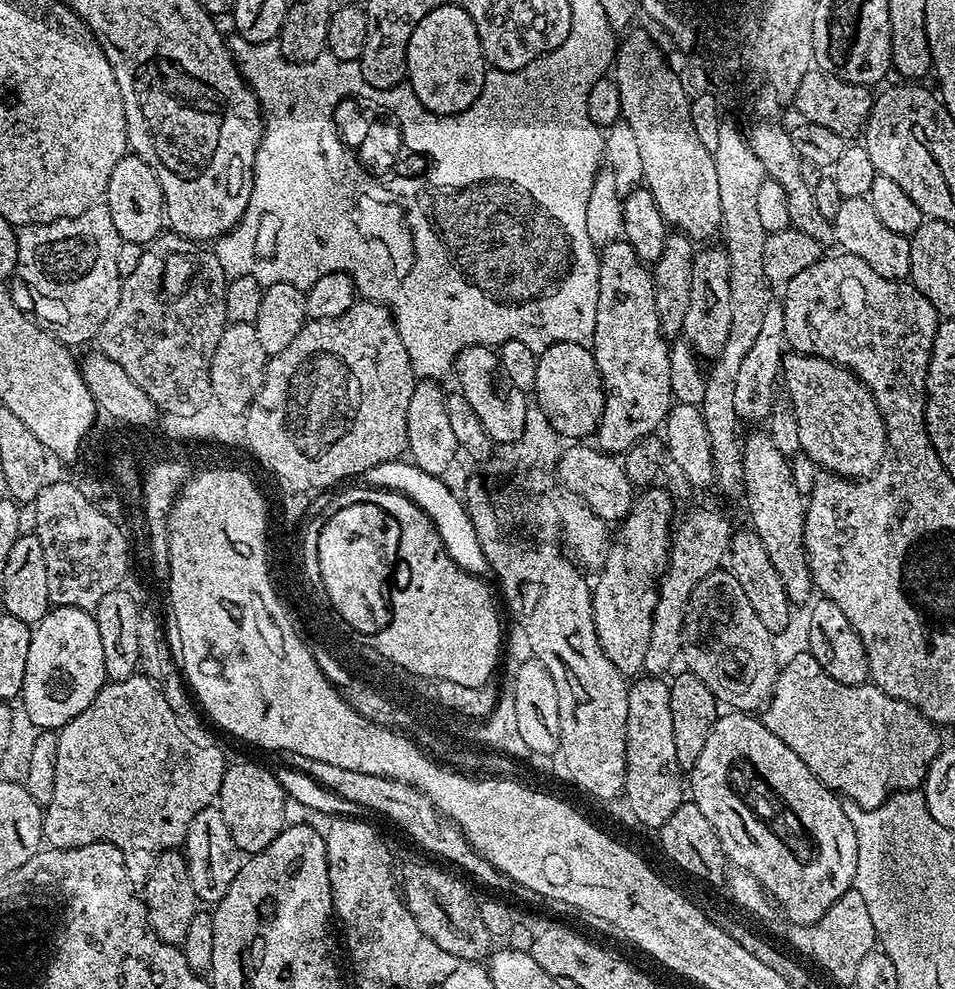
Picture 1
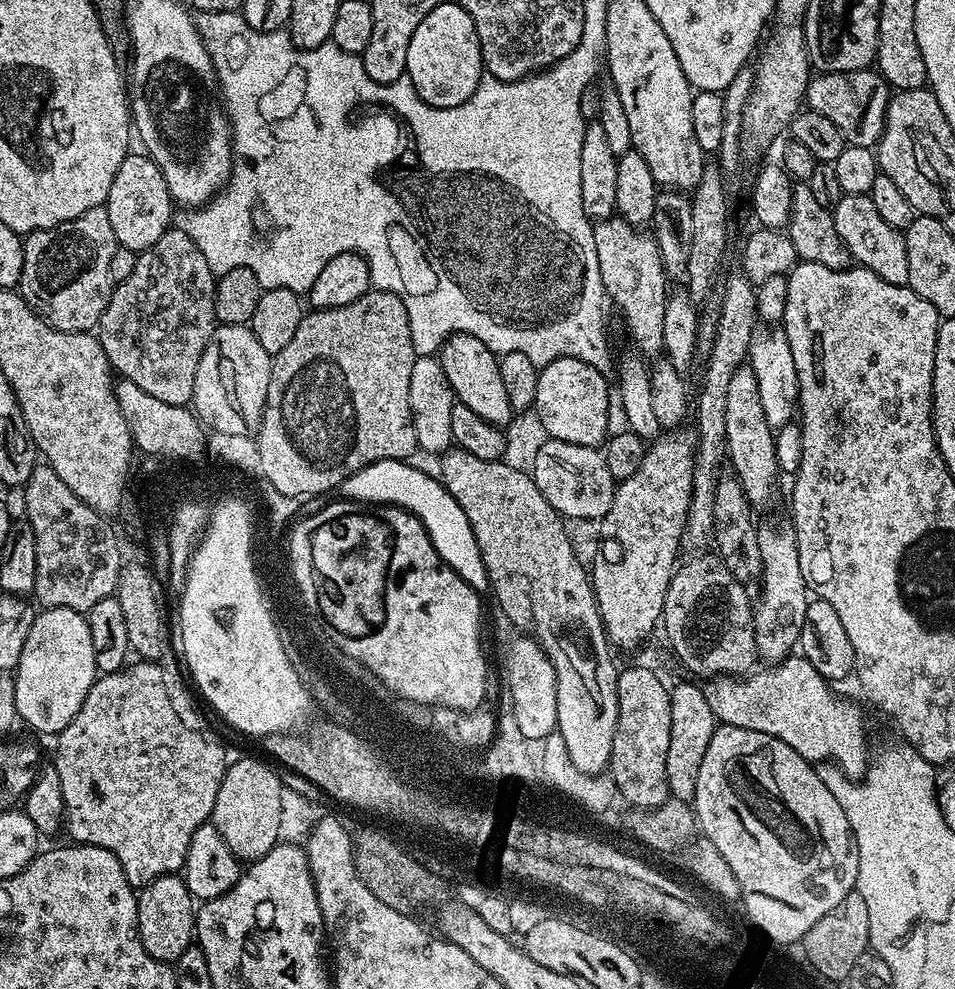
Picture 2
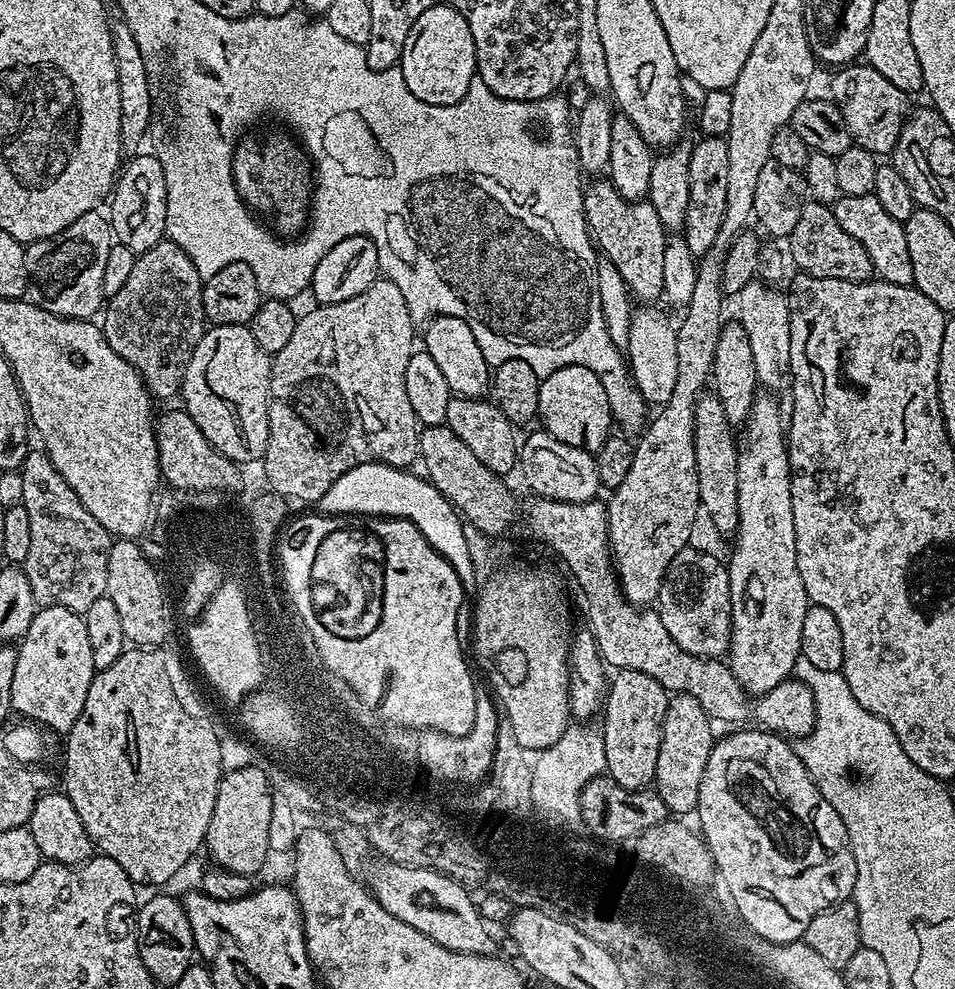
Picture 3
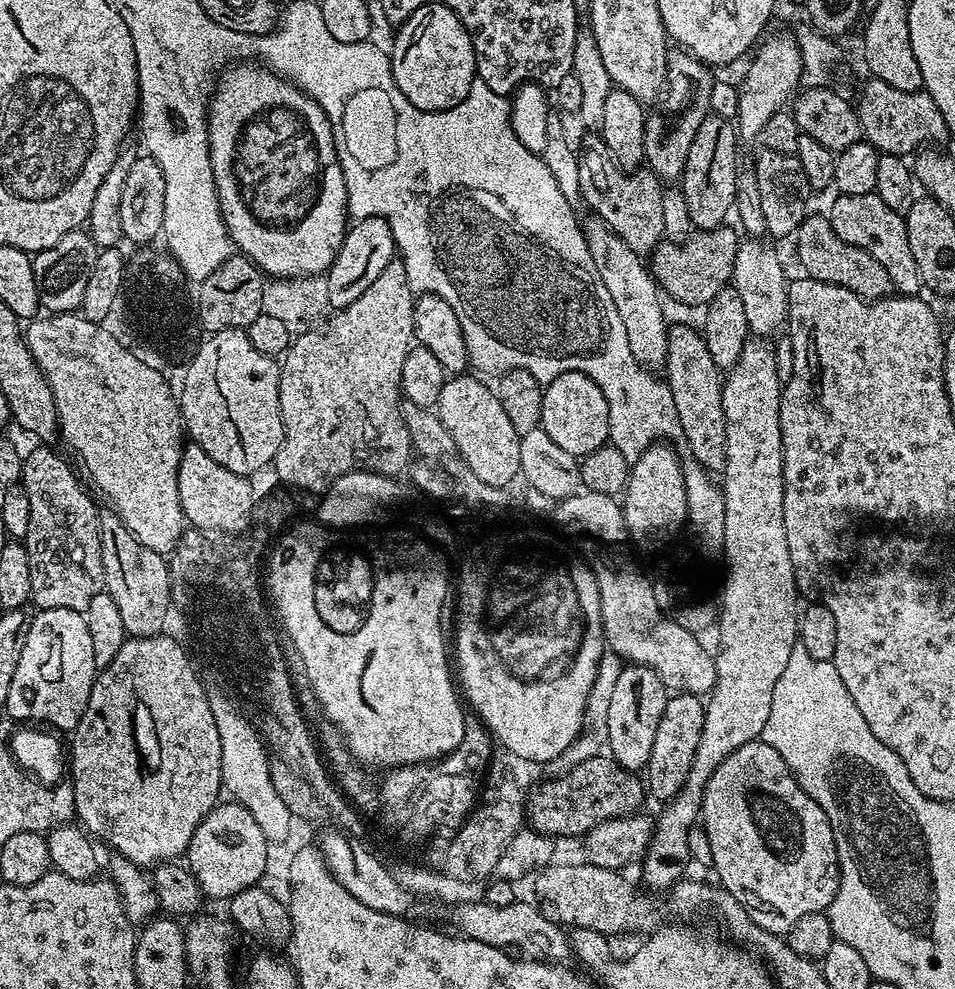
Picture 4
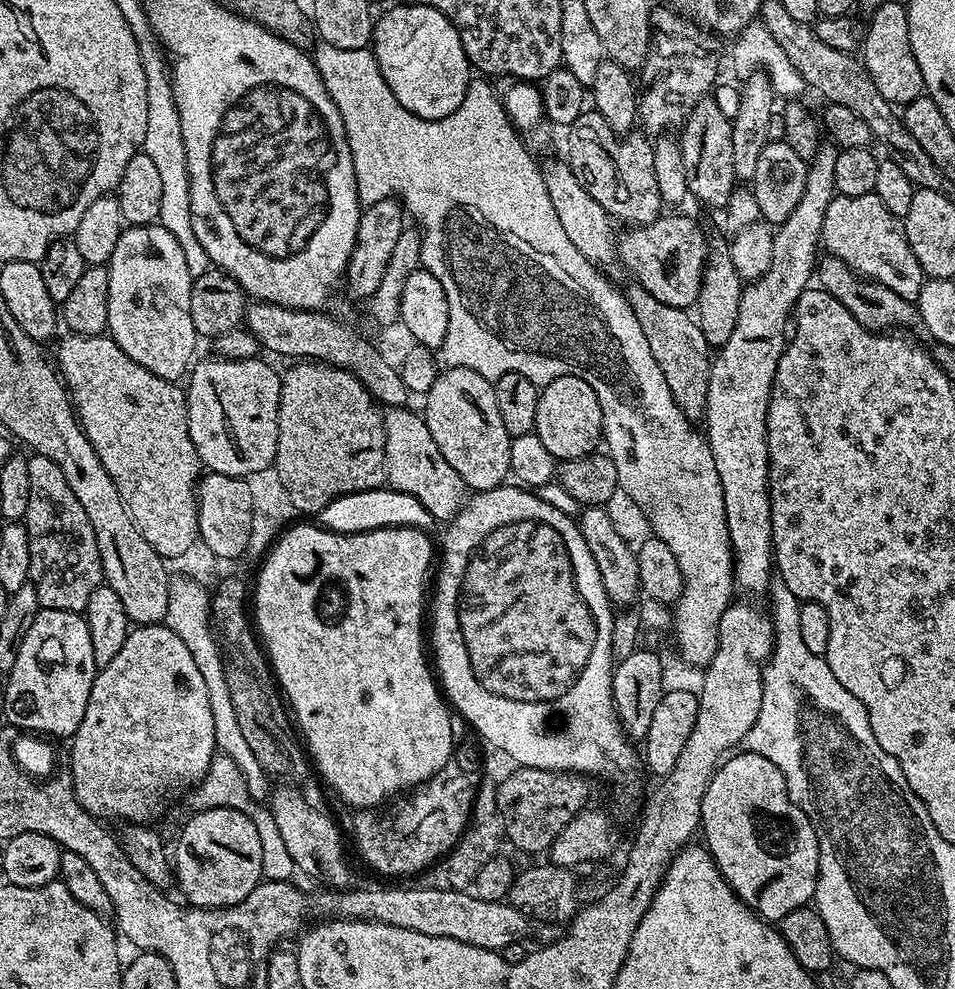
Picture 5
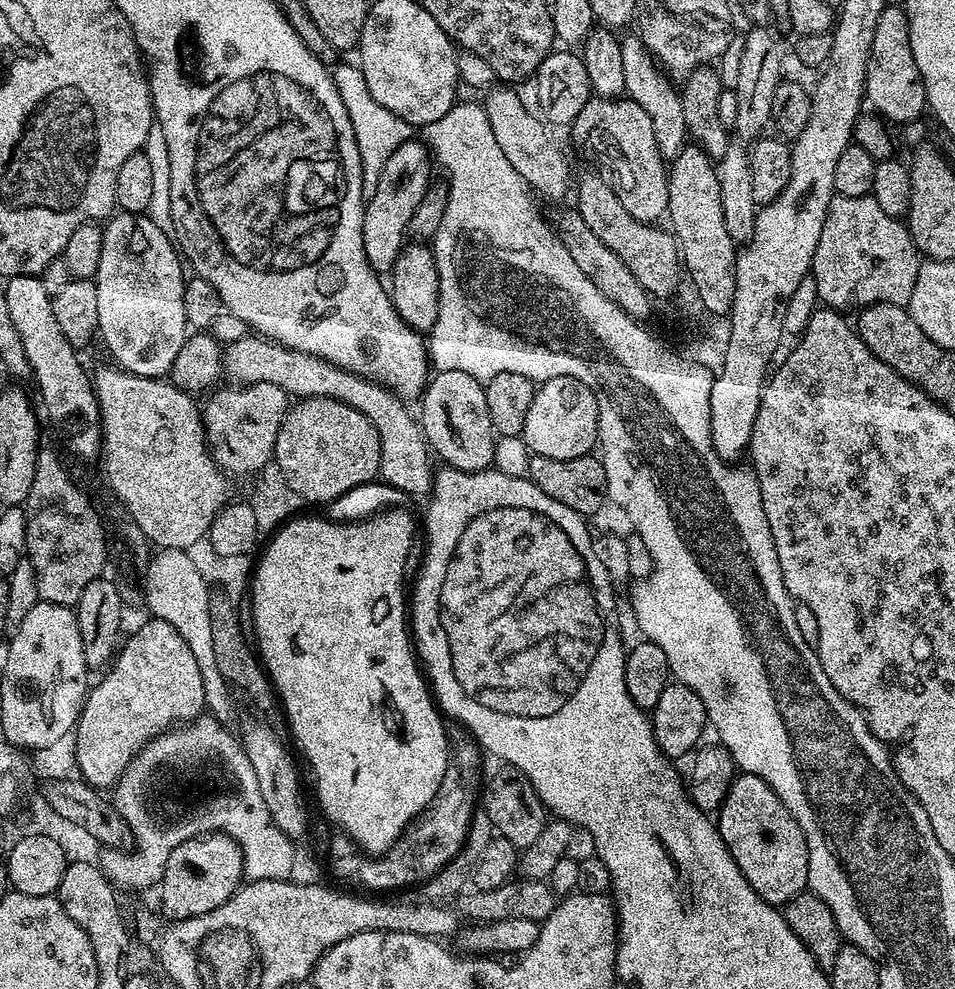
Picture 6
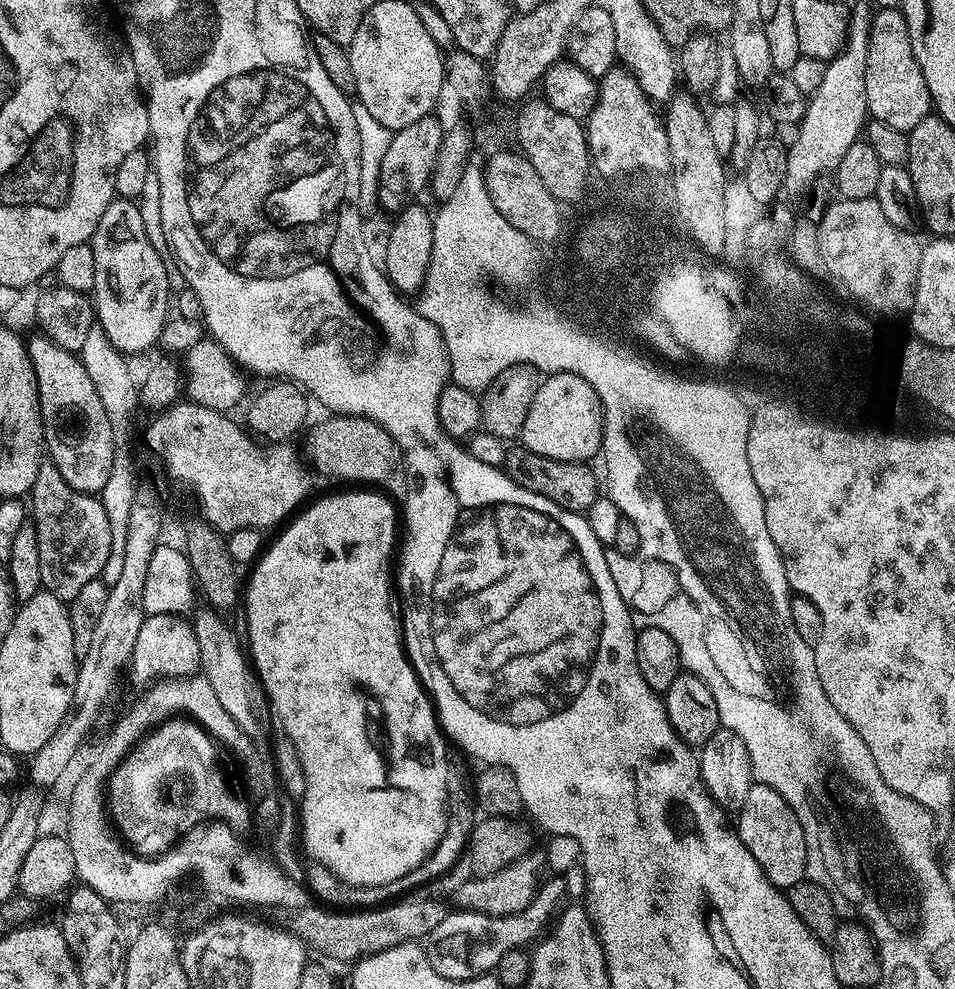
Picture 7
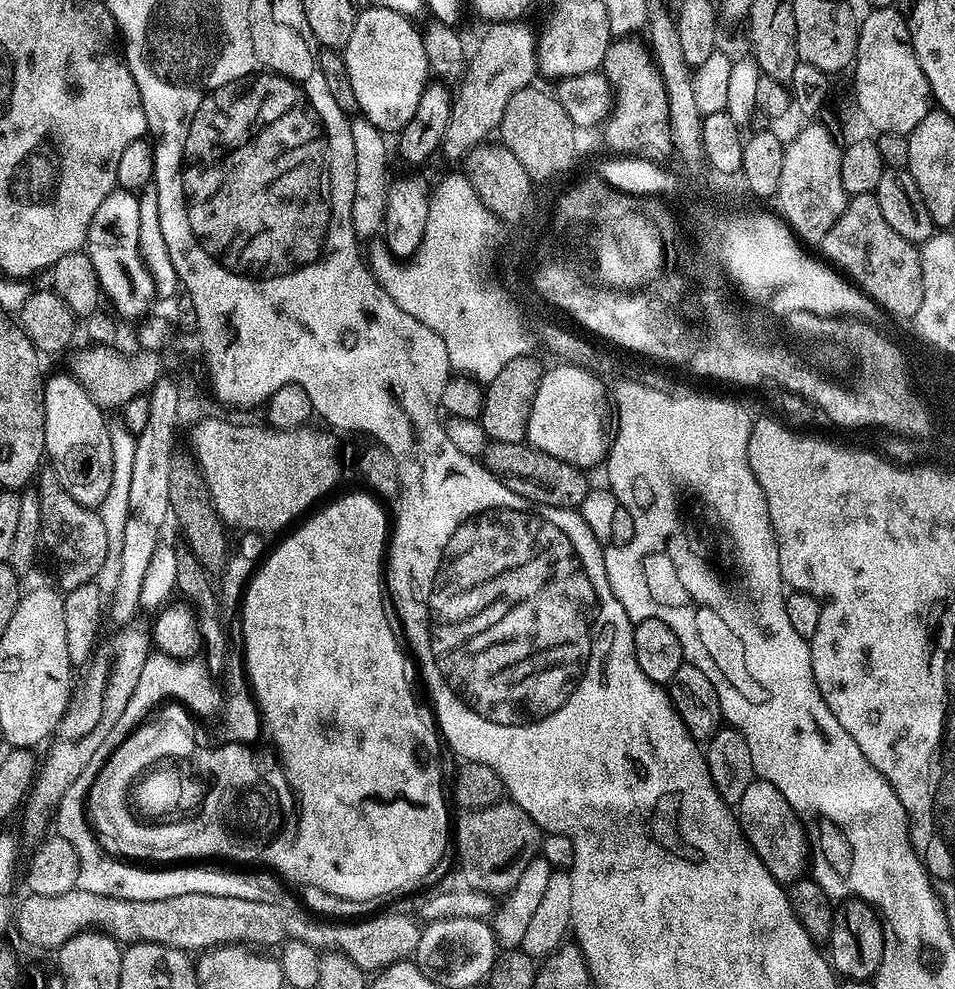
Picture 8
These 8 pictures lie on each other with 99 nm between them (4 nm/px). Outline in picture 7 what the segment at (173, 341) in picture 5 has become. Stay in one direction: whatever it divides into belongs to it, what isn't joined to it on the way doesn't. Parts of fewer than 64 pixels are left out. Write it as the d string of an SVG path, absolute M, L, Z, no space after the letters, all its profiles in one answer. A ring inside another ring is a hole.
M113 199L106 213L102 214L90 243L94 250L95 270L92 301L97 323L103 326L106 338L125 354L144 352L159 345L170 316L172 289L159 247L146 234L139 205Z

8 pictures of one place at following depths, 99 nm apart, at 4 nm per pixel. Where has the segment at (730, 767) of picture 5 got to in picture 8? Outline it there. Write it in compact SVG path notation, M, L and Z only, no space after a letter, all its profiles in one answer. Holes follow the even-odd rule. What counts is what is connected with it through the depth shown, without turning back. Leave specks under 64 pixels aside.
M756 778L746 787L738 805L738 819L748 845L758 854L762 866L770 870L775 880L785 886L805 875L810 864L810 845L801 817L782 798L780 791L770 782Z

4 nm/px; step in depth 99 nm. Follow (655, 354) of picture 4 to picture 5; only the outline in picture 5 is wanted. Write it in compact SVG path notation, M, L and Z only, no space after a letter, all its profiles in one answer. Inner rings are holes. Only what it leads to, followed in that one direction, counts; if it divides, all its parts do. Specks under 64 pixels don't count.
M560 160L545 167L544 181L549 191L551 206L557 211L557 217L561 221L565 233L569 235L570 242L581 250L588 261L599 268L607 268L617 261L617 237L612 227L613 223L608 212L604 211L598 202L590 198L590 194L582 189L578 178L570 170L565 161Z

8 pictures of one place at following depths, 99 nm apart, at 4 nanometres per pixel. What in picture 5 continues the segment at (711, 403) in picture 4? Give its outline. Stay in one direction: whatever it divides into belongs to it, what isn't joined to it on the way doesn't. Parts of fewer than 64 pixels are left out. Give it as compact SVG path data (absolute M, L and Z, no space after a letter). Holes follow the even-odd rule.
M637 282L626 288L624 293L642 334L646 334L650 354L654 354L654 362L658 362L658 370L662 370L662 378L666 378L666 386L670 386L672 397L693 421L703 421L713 357L697 319L687 309L658 302Z

